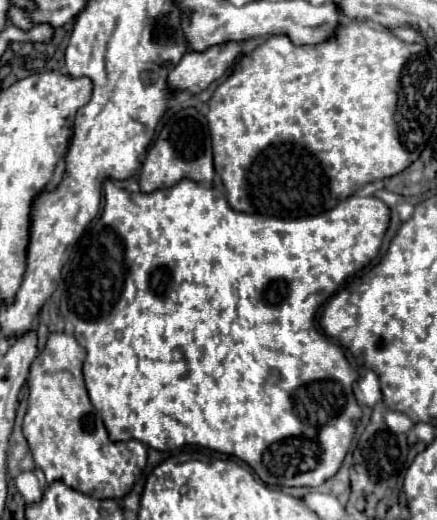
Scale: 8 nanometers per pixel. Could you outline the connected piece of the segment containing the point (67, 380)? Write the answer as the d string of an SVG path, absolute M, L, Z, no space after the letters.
M52 332L48 336L46 348L34 358L28 374L28 410L24 416L24 436L34 456L34 464L42 468L46 474L46 482L62 480L66 486L90 494L94 498L122 498L130 492L132 484L140 476L146 466L146 446L142 442L132 439L129 441L112 442L101 419L92 412L94 406L90 404L84 378L82 378L82 362L86 358L86 350L78 344L74 334L68 332Z

